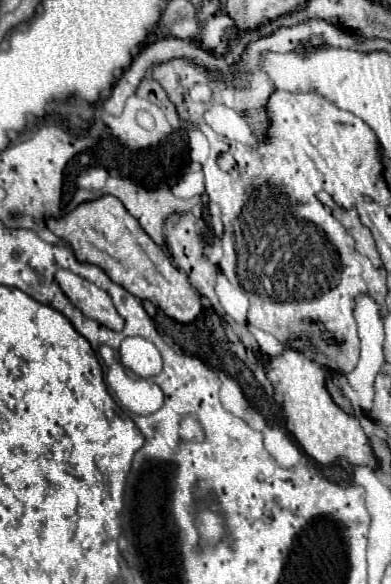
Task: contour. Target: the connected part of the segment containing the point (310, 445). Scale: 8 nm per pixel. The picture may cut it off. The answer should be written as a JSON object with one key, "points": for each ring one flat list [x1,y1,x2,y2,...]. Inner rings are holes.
{"points":[[285,350,283,356,269,360,269,366,265,366,265,376,275,392,285,394,280,411,286,429,299,440,303,450,313,460,319,464,333,464,337,458,345,458,349,464,365,464,375,468,375,460,359,420,341,412,339,406,331,400,323,382,327,370,319,362,305,358,295,350]]}

